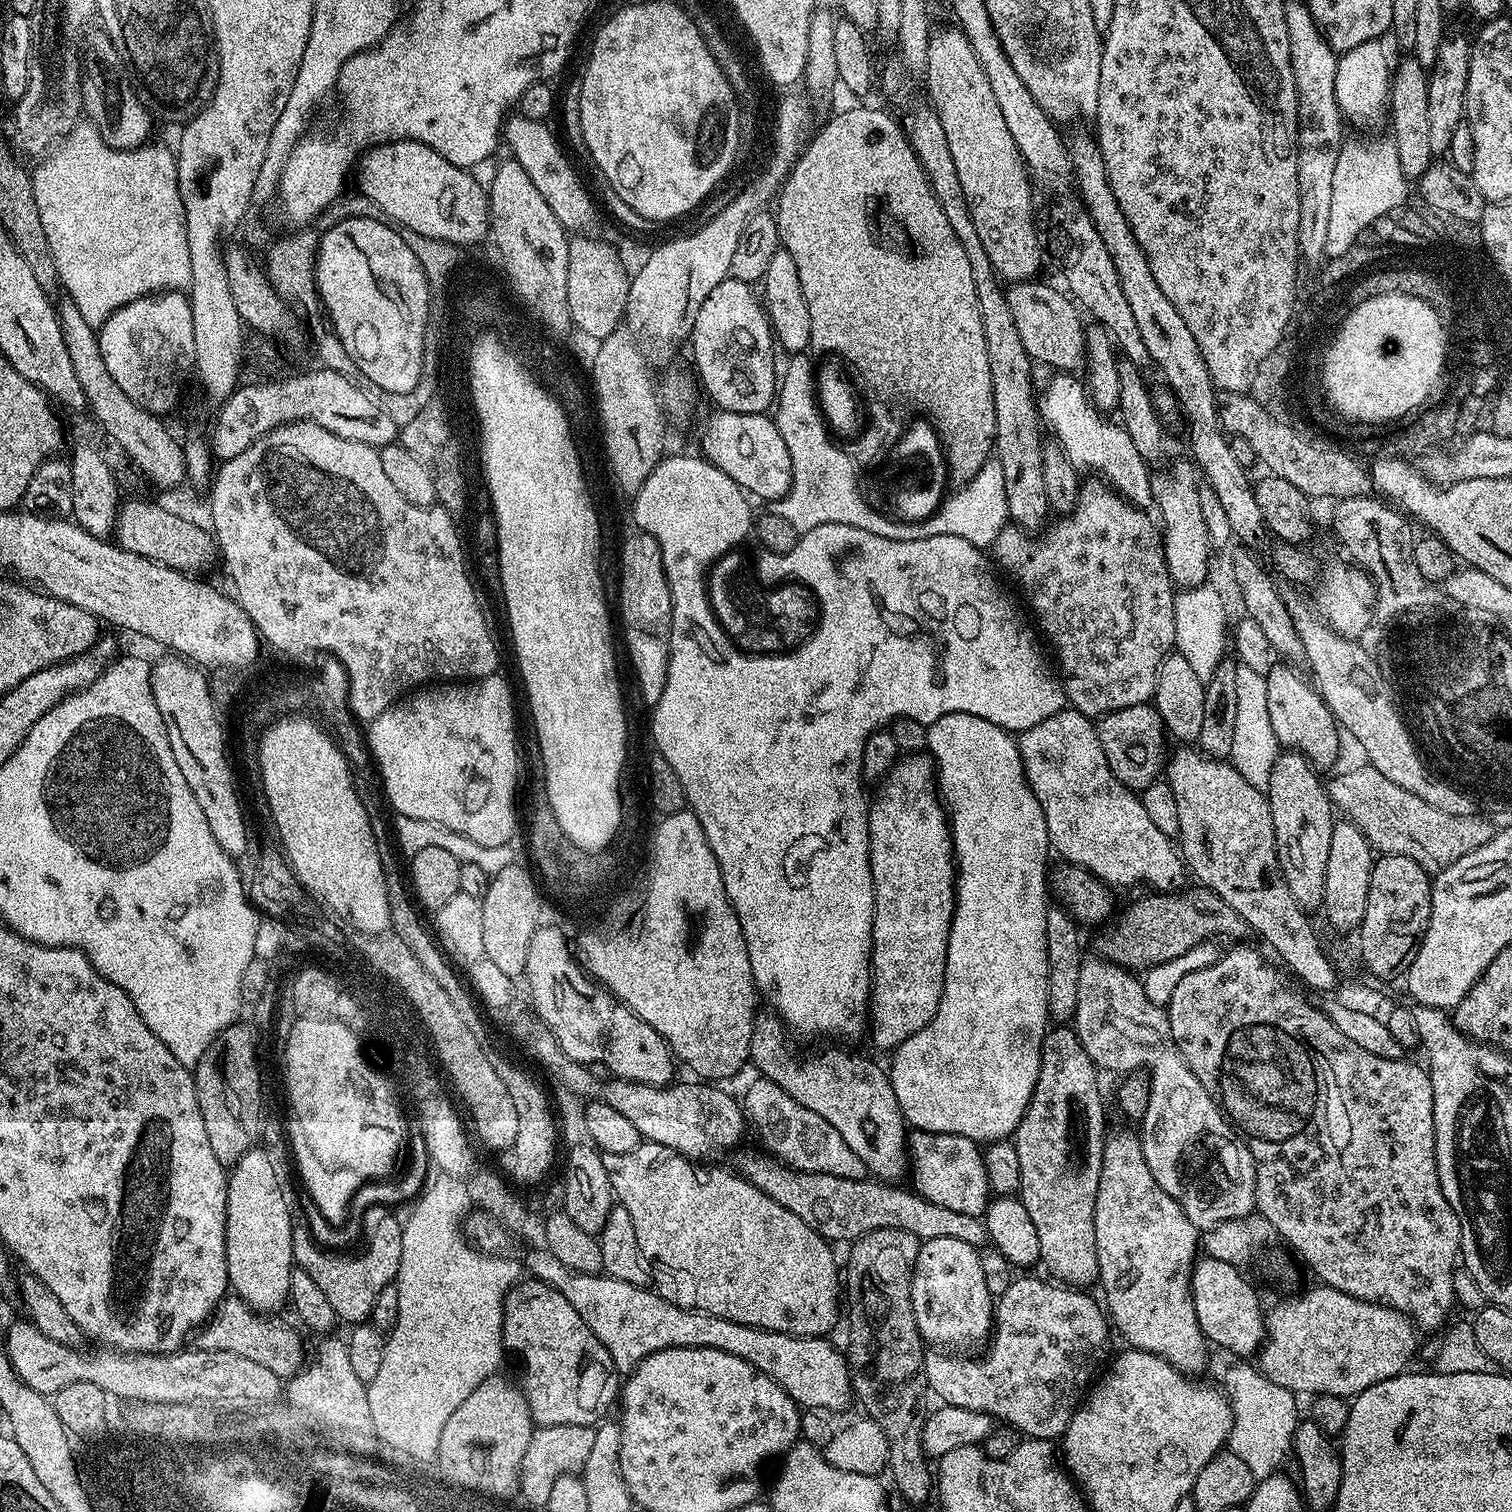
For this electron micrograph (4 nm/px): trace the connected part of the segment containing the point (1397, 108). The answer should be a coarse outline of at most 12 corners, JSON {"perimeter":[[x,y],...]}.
{"perimeter":[[1415,55],[1390,72],[1390,143],[1419,178],[1434,162],[1428,72]]}

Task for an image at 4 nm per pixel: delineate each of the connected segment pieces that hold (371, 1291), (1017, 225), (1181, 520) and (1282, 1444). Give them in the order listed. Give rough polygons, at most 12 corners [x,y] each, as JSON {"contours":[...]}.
{"contours":[[[366,1210],[357,1256],[327,1252],[292,1229],[292,1263],[334,1306],[363,1324],[402,1262],[401,1217]],[[959,27],[922,73],[978,238],[1004,282],[1042,241],[1030,173]],[[1185,458],[1151,477],[1173,585],[1209,579],[1201,485]],[[1232,1362],[1227,1451],[1257,1481],[1292,1452],[1297,1397]]]}

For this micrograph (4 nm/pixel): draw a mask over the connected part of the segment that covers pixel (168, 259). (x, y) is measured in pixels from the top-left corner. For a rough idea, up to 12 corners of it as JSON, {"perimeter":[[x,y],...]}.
{"perimeter":[[75,124],[31,173],[58,280],[99,330],[187,289],[173,149]]}

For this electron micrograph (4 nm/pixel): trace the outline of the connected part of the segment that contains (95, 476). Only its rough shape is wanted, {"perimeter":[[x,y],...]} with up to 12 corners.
{"perimeter":[[91,415],[70,428],[74,510],[90,534],[113,535],[122,495]]}

